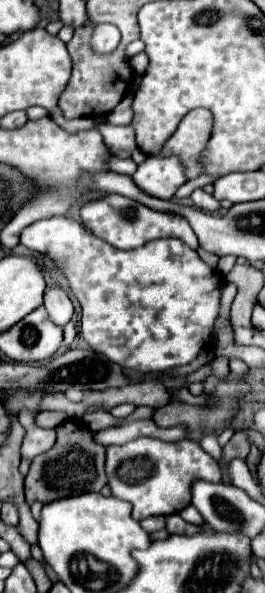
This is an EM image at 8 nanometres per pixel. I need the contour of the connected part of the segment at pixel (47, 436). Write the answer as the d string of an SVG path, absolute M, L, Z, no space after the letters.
M29 412L19 414L19 422L27 430L27 434L23 438L23 446L21 446L21 456L33 460L35 456L39 456L39 454L43 454L43 452L53 448L53 444L55 444L55 430L37 428L33 424L33 416L29 416Z

